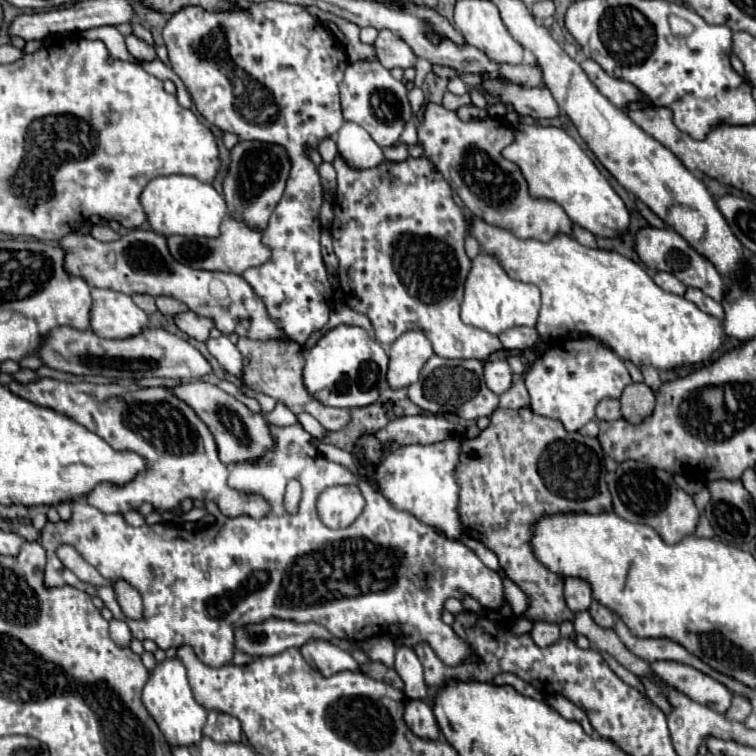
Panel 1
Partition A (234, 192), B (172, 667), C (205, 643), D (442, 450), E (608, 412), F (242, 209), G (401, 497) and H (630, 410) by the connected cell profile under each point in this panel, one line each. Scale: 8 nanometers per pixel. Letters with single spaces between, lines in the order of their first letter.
A F
B
C
D G
E
H

